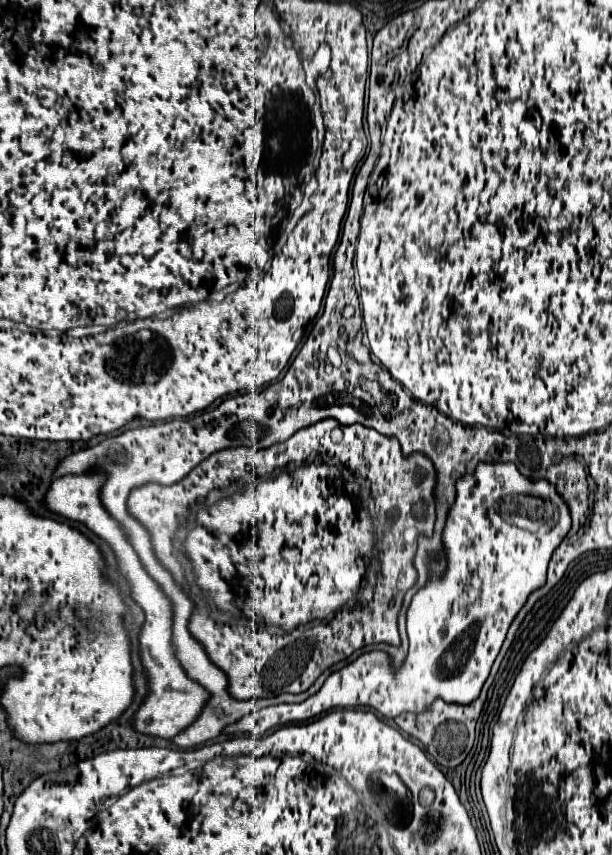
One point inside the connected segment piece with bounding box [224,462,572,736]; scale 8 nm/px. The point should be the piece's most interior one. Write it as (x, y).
(456, 624)

